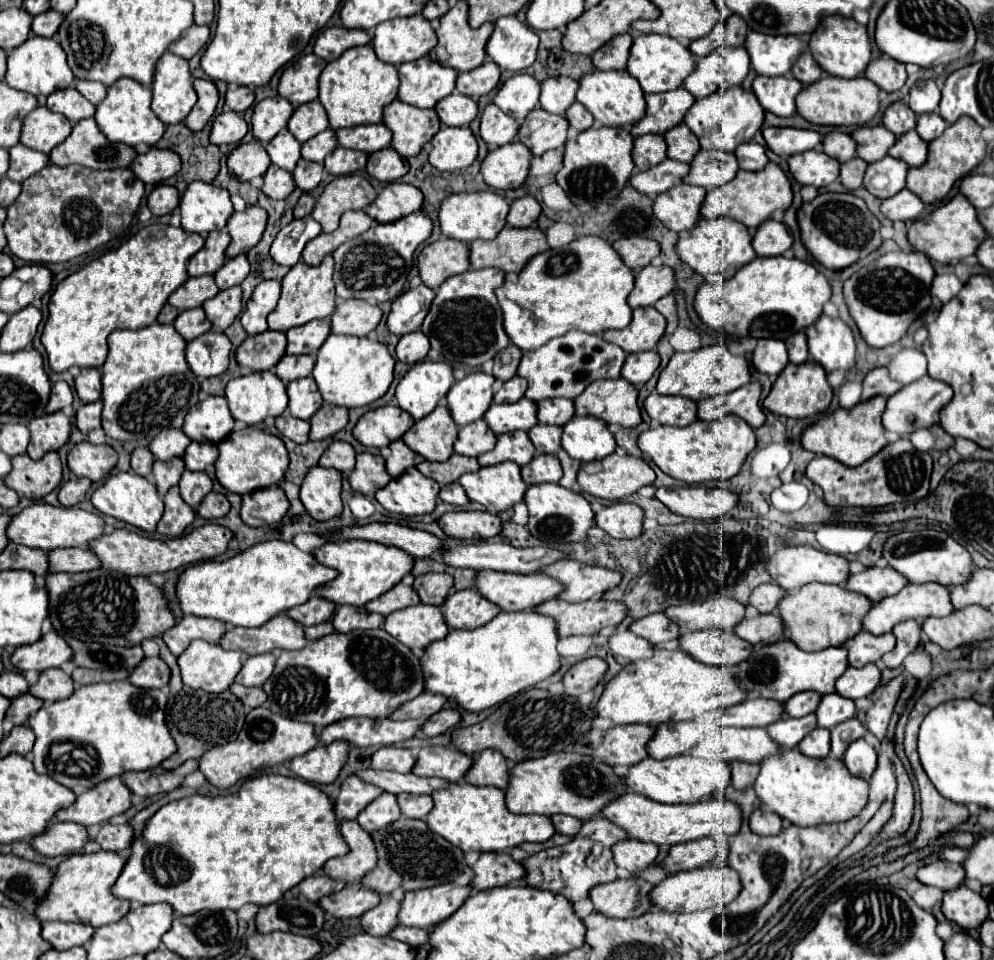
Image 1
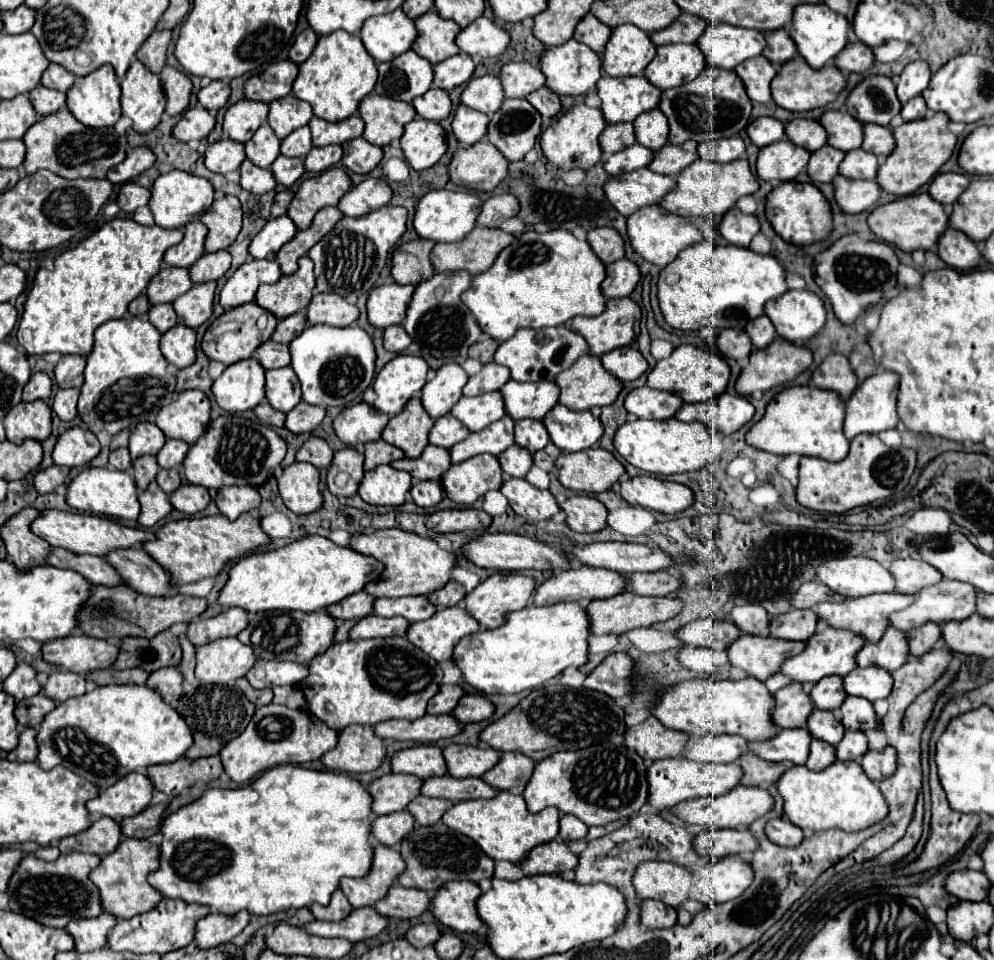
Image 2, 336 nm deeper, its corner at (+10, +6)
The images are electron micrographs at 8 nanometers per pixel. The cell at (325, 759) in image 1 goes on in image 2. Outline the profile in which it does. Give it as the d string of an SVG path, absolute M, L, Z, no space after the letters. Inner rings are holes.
M349 725L347 729L339 731L339 743L327 751L321 757L321 763L329 771L337 773L365 773L365 771L375 771L385 757L385 743L377 735L373 735L373 729L369 725Z

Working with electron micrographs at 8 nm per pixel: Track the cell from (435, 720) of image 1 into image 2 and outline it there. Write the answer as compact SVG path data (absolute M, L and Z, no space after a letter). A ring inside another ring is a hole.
M463 695L457 703L457 707L453 709L453 717L457 717L457 721L461 725L465 725L465 723L473 723L473 721L485 721L493 715L493 711L495 711L495 707L487 697Z

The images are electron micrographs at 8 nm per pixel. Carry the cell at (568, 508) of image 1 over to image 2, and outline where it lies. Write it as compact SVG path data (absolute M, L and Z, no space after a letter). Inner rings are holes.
M509 479L501 485L501 493L507 497L511 509L527 523L551 519L561 511L555 497L549 491L533 487L527 479Z

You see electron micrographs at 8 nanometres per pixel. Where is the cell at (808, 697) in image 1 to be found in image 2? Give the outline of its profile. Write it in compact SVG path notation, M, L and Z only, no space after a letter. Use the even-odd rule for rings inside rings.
M823 677L819 683L813 685L809 697L817 709L839 709L839 701L843 701L845 697L841 677Z

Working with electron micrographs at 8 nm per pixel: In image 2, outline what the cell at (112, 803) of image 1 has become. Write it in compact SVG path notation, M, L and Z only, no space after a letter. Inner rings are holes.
M129 773L109 789L101 791L95 799L87 801L91 819L101 815L121 821L125 817L141 813L151 803L153 785L143 773Z

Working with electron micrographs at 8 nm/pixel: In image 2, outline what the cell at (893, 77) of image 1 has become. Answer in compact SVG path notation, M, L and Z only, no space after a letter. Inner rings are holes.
M857 41L847 43L847 49L843 49L843 53L839 53L839 57L835 57L833 63L845 73L867 73L875 63L875 55L871 47Z

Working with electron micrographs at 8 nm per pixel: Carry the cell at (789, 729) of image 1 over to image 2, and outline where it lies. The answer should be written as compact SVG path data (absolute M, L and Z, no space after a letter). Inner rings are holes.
M815 709L807 719L807 729L815 739L827 741L829 745L837 745L839 737L843 737L843 725L839 725L839 717L833 711Z

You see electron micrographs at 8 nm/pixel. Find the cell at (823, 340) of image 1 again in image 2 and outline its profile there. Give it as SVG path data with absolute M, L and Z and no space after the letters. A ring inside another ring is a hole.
M787 291L779 301L767 305L767 317L773 321L777 335L791 343L807 343L825 327L827 311L815 293Z

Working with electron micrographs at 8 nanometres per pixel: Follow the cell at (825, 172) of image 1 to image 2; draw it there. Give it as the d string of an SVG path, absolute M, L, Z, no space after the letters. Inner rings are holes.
M775 141L759 151L757 175L763 181L793 181L809 163L811 153L803 147L793 145L791 141Z

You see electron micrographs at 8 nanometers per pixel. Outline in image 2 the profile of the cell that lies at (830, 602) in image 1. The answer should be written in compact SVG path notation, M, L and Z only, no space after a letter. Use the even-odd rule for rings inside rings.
M875 593L875 595L865 595L865 597L847 597L841 603L819 603L815 607L815 613L819 617L819 621L825 621L829 627L833 629L843 629L843 631L851 631L855 635L865 637L865 641L877 641L883 635L883 629L889 625L887 617L893 611L905 609L907 605L911 605L913 595L901 595L901 593Z

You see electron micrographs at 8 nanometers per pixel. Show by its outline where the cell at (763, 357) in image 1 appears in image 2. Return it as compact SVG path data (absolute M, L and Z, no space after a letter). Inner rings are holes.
M737 329L721 331L717 337L717 347L723 357L735 359L735 361L747 361L753 351L753 343L747 337L747 333L737 331Z

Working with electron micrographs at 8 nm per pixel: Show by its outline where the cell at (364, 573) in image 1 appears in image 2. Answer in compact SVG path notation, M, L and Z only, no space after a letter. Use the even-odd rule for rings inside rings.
M379 529L371 533L353 535L349 547L363 555L371 555L383 563L379 579L365 585L365 593L373 597L405 597L405 595L427 595L441 589L449 581L449 571L455 567L455 555L443 551L433 539L401 529Z

